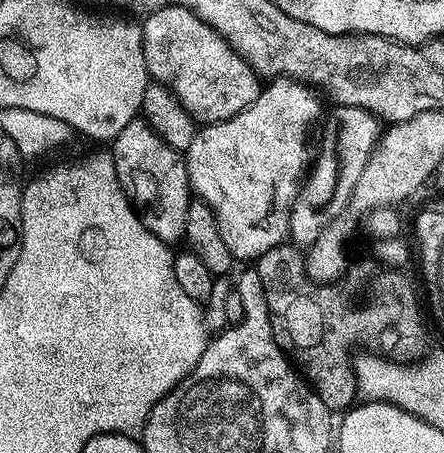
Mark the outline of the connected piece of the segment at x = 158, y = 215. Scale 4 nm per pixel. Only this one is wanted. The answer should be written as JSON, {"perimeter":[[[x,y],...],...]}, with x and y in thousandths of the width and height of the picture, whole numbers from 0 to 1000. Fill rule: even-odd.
{"perimeter":[[[320,260],[284,269],[250,320],[270,417],[297,444],[320,499],[369,539],[396,543],[414,530],[419,464],[428,448],[423,366],[417,347],[383,325]]]}

